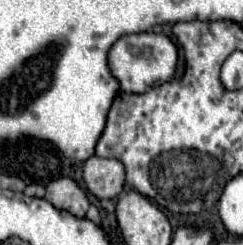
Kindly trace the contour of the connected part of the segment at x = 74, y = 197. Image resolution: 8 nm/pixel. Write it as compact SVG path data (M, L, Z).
M58 177L46 185L46 199L60 209L72 211L76 217L84 217L88 211L88 197L72 177Z

